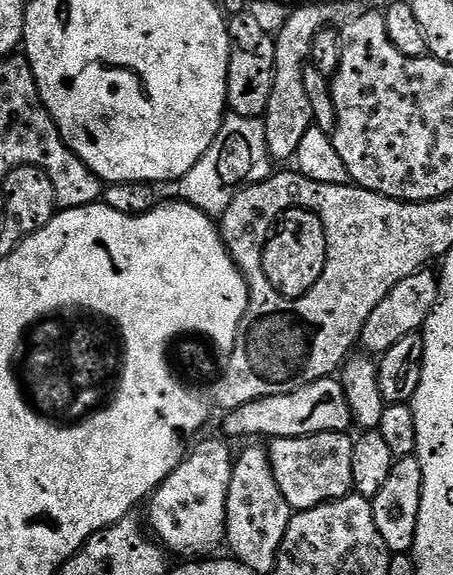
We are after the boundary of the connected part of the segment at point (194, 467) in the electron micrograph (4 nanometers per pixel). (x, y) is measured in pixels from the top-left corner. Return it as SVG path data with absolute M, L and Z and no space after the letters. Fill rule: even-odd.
M212 437L197 449L195 446L147 502L147 528L150 533L152 528L151 536L169 554L177 553L180 559L204 559L215 554L212 552L219 545L221 548L225 544L226 499L230 491L234 453L228 450L229 442L224 441Z

